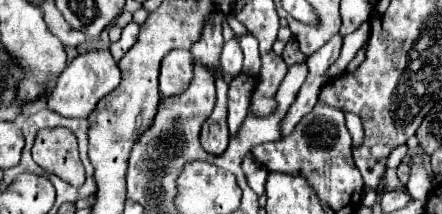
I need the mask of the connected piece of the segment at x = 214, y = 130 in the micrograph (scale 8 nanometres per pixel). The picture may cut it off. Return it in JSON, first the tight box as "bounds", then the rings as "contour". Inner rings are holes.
{"bounds":[200,76,230,156],"contour":[[[220,76],[220,80],[216,80],[216,92],[218,92],[216,108],[214,108],[212,116],[202,126],[200,142],[202,142],[202,148],[206,152],[210,152],[214,156],[220,156],[228,148],[228,140],[230,140],[230,132],[228,132],[228,124],[226,124],[228,84],[224,82],[222,76]]]}

